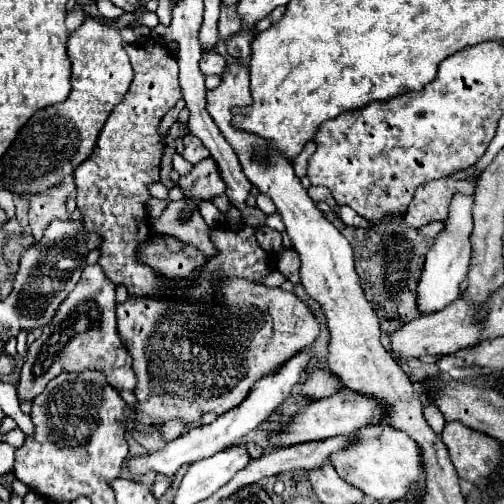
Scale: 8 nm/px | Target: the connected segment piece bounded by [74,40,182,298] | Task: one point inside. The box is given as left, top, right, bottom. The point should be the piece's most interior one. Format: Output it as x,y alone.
112,183

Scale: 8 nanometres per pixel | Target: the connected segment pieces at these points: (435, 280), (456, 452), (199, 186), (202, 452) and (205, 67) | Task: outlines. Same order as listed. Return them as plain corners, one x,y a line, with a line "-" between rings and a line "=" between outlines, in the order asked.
456,192
452,196
452,202
448,206
448,218
444,222
442,232
438,232
426,254
426,264
422,270
422,278
418,282
418,310
422,314
440,312
460,296
458,284
466,278
468,262
470,262
468,236
472,232
472,204
474,204
474,196
466,196
462,192
=
446,422
442,442
450,452
454,470
460,478
478,484
496,472
500,444
494,438
476,434
460,422
=
210,158
198,162
188,174
180,176
178,186
184,192
184,200
188,202
188,208
184,210
186,218
190,218
190,214
200,208
202,200
210,202
214,196
226,192
220,174
216,174
216,164
=
304,350
304,352
296,354
296,356
290,358
280,370
276,370
276,372
272,372
270,376
258,380
256,386
254,386
254,390
248,394
248,398
246,398
240,406
236,406
236,408
232,408
230,412
218,416
212,424
208,424
208,426
198,426
198,428
192,428
192,430
184,432
180,438
168,442
168,444
166,444
162,450
158,450
158,452
150,452
150,454
144,454
144,456
134,456
134,458
130,458
130,460
126,462
128,478
136,480
138,476
142,476
142,474
146,474
146,472
150,472
150,470
152,470
152,472
158,472
158,474
174,476
174,474
180,470
180,466
192,464
192,462
196,462
196,460
208,458
208,456
212,456
212,454
218,454
218,452
222,452
224,448
230,448
232,444
238,442
240,436
248,434
248,432
254,430
256,426
260,426
260,424
284,402
284,398
290,394
290,390
302,380
302,372
308,368
310,358
312,358
312,356
310,356
310,350
=
216,52
202,54
202,58
200,58
200,70
202,70
202,74
206,74
206,76
210,76
210,74
222,74
224,68
226,68
226,62
224,62
224,58
220,54
216,54

